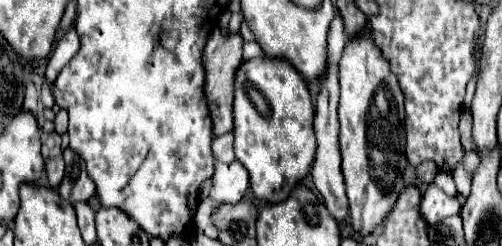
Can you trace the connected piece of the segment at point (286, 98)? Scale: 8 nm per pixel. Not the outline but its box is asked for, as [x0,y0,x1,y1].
[234,57,316,203]

